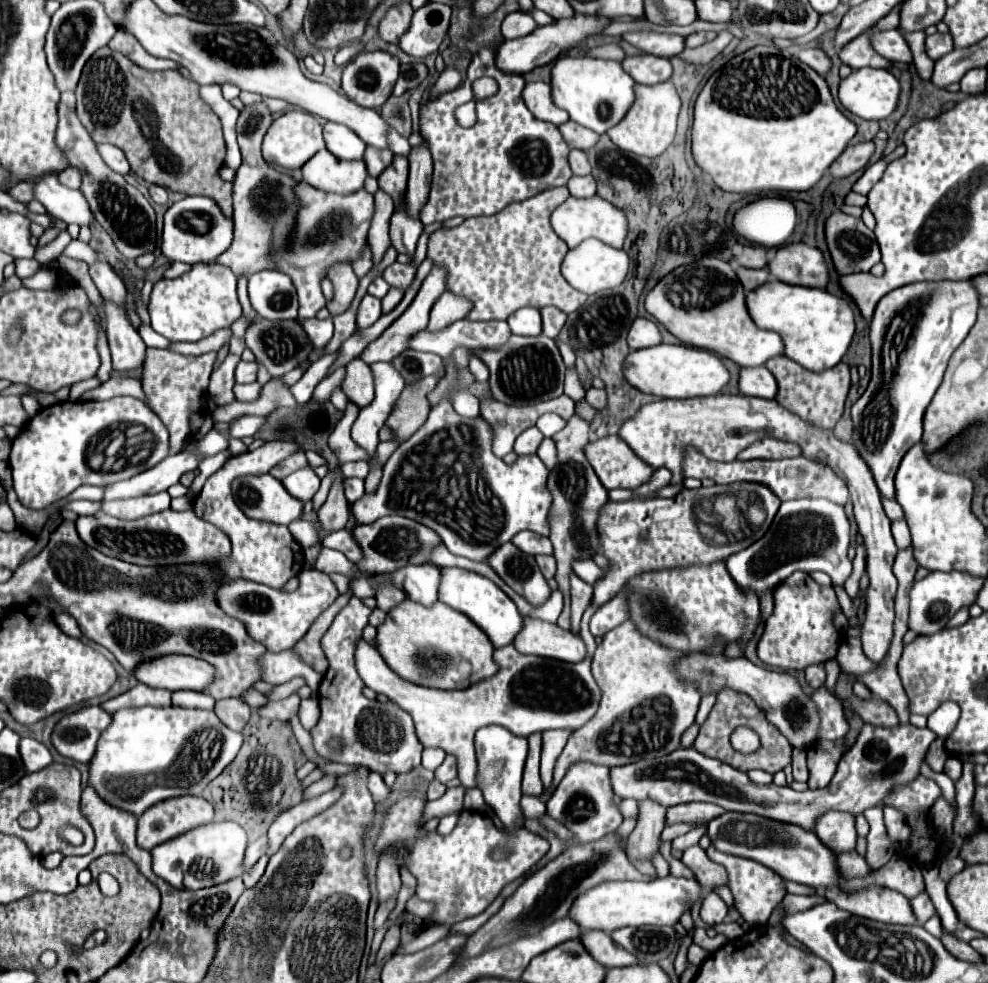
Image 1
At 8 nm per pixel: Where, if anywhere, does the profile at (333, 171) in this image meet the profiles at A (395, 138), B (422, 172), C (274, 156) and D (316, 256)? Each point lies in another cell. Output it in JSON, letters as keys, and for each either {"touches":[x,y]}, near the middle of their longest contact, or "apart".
{"A":"apart","B":"apart","C":{"touches":[311,157]},"D":{"touches":[329,191]}}

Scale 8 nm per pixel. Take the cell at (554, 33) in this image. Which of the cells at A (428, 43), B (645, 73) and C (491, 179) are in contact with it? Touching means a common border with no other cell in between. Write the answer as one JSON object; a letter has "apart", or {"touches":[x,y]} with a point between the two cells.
{"A":"apart","B":"apart","C":{"touches":[502,69]}}

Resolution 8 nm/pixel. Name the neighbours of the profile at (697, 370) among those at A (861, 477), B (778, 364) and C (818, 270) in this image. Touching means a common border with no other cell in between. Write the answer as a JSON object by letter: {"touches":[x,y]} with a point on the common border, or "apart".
{"A":{"touches":[707,395]},"B":"apart","C":"apart"}

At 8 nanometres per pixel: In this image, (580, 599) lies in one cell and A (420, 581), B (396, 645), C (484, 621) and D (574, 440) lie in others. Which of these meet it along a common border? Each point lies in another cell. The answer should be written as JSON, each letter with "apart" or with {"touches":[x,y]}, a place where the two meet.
{"A":"apart","B":"apart","C":"apart","D":{"touches":[570,601]}}

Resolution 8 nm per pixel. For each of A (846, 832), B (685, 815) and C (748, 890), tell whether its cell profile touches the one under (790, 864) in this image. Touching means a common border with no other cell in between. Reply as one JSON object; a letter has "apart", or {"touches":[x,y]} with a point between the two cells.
{"A":{"touches":[824,844]},"B":{"touches":[715,817]},"C":{"touches":[750,859]}}

